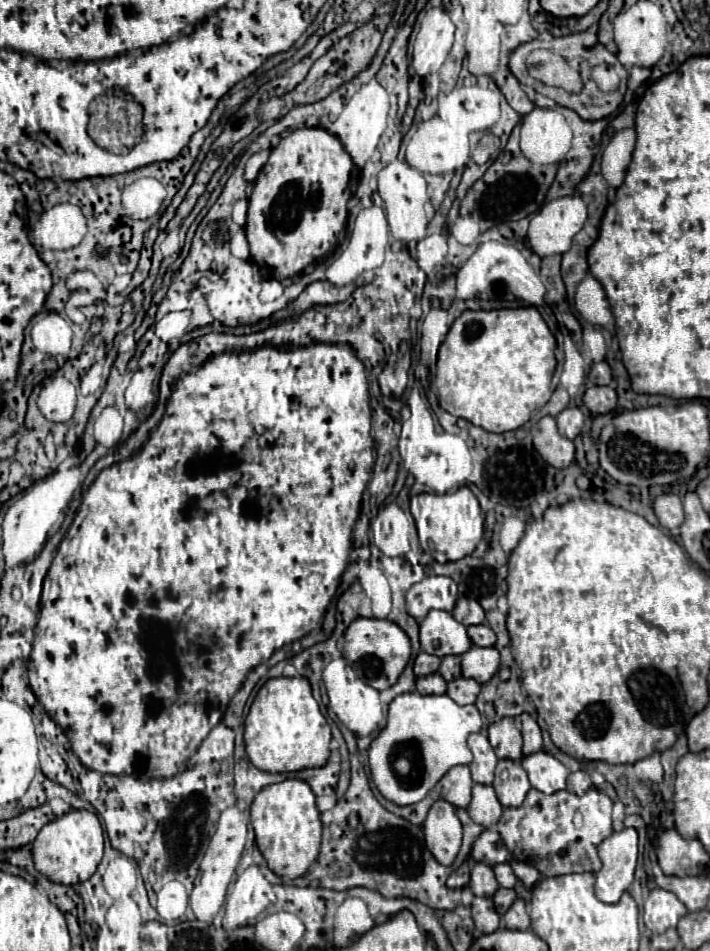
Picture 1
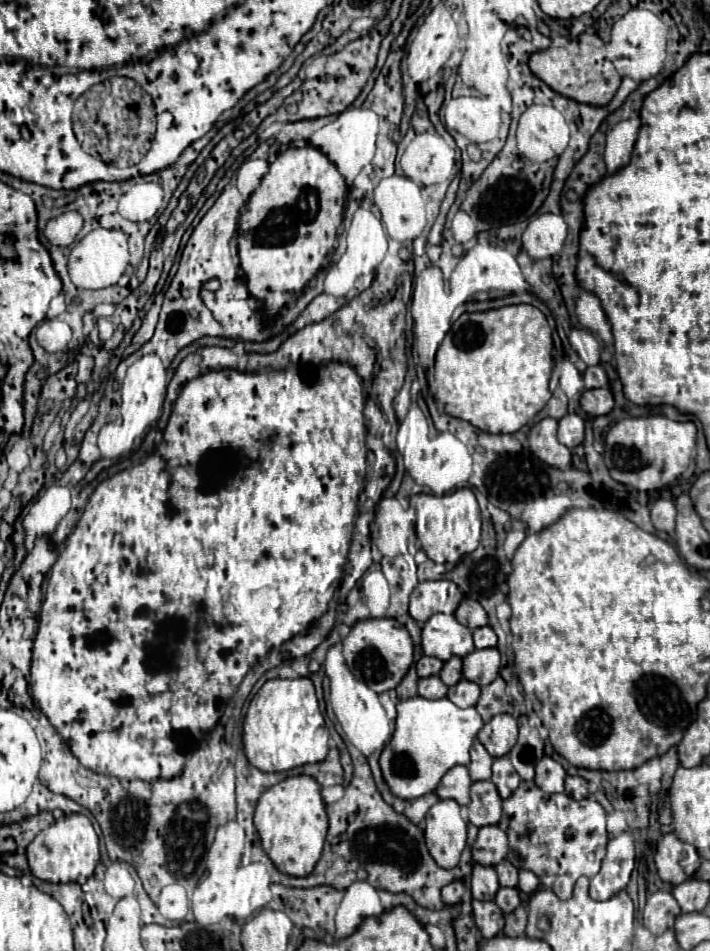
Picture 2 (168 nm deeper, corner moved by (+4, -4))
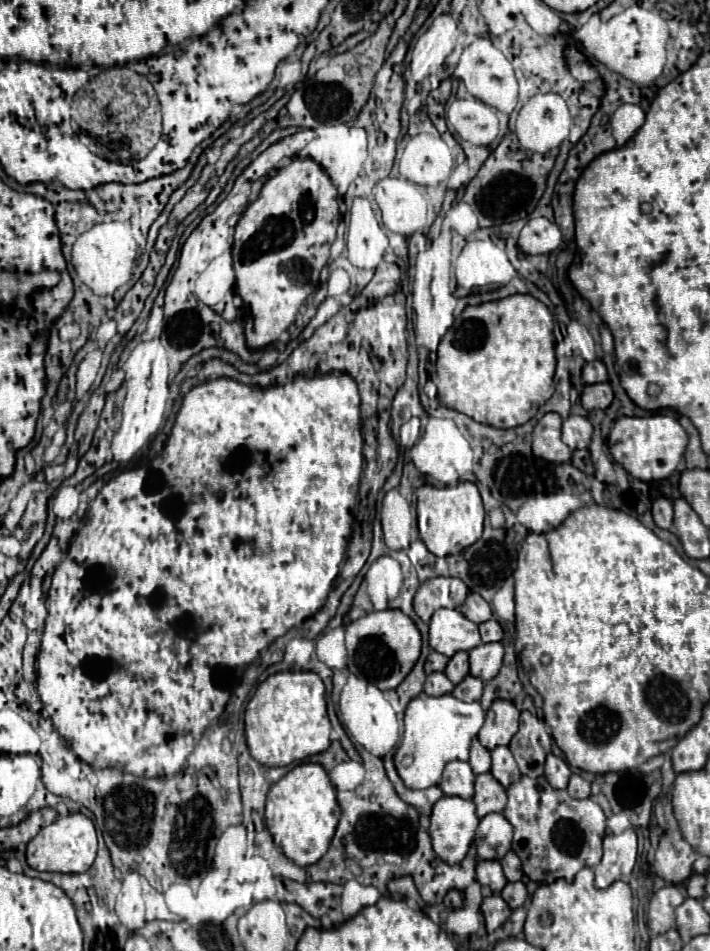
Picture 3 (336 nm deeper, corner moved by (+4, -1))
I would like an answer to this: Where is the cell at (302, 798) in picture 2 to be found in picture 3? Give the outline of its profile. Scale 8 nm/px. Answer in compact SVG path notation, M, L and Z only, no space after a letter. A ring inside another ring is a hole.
M298 764L280 782L276 782L266 798L266 824L274 842L282 848L288 860L298 866L318 862L334 838L340 820L340 806L336 790L328 772L320 764Z

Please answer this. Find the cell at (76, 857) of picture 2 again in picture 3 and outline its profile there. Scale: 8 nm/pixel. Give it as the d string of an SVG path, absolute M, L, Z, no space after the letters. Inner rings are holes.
M76 812L70 816L58 818L58 820L54 820L54 824L42 828L42 832L38 832L38 836L34 836L34 840L30 840L26 858L28 858L28 864L40 872L62 872L62 874L86 872L96 858L97 849L97 833L92 820L88 816Z

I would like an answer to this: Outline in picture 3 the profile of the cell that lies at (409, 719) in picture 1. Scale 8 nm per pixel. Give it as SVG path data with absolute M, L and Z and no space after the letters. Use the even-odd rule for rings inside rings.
M452 694L444 696L418 696L414 698L404 716L404 738L394 754L394 764L408 788L430 788L440 782L442 770L452 760L468 760L470 742L484 724L484 710L480 702L462 702Z

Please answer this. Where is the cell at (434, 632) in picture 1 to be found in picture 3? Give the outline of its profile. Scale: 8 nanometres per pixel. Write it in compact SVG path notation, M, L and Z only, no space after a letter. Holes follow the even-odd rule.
M440 608L430 620L430 646L444 654L454 656L460 650L472 650L480 644L478 624L462 616L460 610Z

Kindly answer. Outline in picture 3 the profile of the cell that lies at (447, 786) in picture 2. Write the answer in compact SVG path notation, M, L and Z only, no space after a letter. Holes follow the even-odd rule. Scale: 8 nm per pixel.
M452 760L446 764L440 788L448 796L460 796L460 798L472 798L474 796L474 780L476 774L472 772L468 762Z

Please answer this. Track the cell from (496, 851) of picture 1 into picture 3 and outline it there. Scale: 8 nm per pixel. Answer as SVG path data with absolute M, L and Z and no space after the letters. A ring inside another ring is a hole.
M504 814L484 816L476 830L476 850L480 860L502 860L512 848L512 824Z

